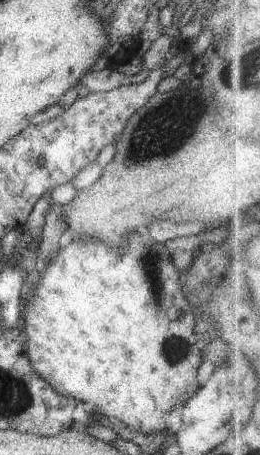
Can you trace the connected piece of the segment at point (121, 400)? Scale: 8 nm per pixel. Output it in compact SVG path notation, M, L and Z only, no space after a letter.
M142 231L128 235L125 244L119 249L107 247L102 241L92 237L79 239L76 237L71 244L62 248L56 257L51 258L50 263L40 274L38 288L32 292L32 298L28 300L28 306L22 316L23 324L20 327L27 336L27 353L32 366L57 393L69 399L76 399L78 402L90 402L98 414L123 422L127 427L138 429L147 435L167 431L162 419L164 414L173 410L176 404L184 403L199 388L206 373L205 352L195 331L195 316L182 292L182 282L179 280L182 273L174 268L171 253L172 251L166 250L163 244L150 239Z

